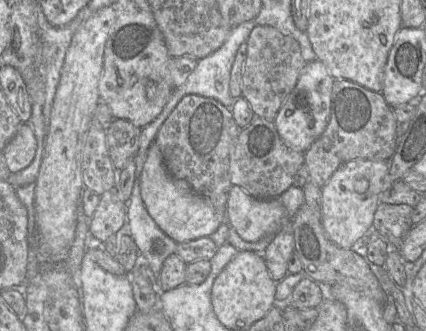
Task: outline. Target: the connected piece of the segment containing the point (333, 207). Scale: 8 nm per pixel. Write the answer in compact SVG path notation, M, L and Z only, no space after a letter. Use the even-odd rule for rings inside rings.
M353 159L343 163L331 175L329 180L321 187L321 223L328 238L343 249L354 250L366 258L366 245L362 237L371 230L374 213L380 203L380 194L383 192L383 181L389 169L387 160ZM357 179L366 179L368 188L364 192L355 189Z

